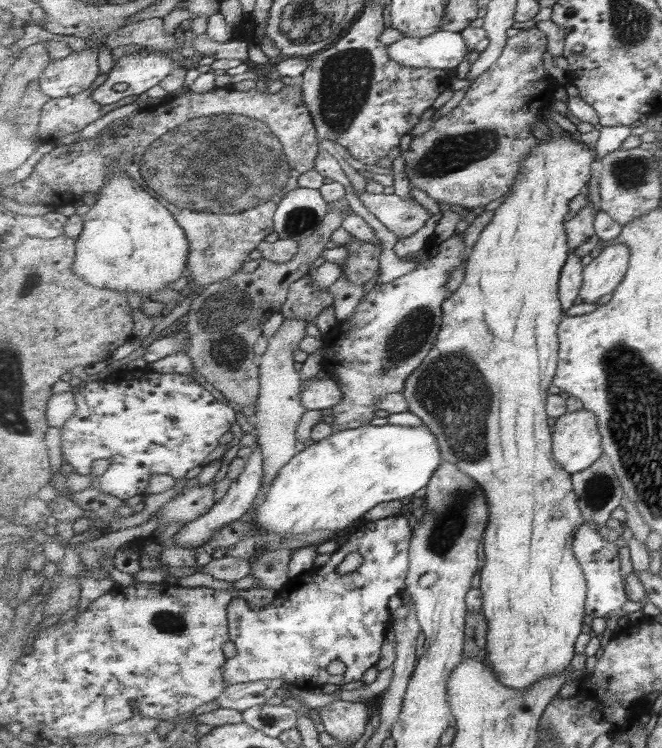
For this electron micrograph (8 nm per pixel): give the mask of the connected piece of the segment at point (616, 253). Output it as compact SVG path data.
M618 242L604 247L598 255L586 261L584 283L580 288L582 302L594 304L603 296L613 294L628 271L630 256L630 248Z

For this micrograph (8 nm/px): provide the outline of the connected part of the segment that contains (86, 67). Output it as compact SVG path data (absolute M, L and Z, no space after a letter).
M92 49L72 52L62 59L53 59L39 79L45 94L65 98L85 92L99 78L99 54Z

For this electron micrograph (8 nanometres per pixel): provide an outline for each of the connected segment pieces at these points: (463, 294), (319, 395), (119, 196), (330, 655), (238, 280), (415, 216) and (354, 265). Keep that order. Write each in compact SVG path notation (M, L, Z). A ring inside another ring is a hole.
M569 133L568 137L552 134L545 140L540 140L538 146L522 162L522 170L514 180L514 186L508 197L494 210L491 221L481 231L478 240L470 249L468 259L461 268L465 272L465 280L459 290L450 294L443 304L443 324L435 342L433 351L415 373L407 378L402 394L409 403L409 412L419 415L437 437L445 462L458 465L484 490L489 505L490 517L484 534L484 557L486 561L480 570L480 589L483 592L483 614L488 620L487 644L484 655L493 666L499 680L509 688L524 691L533 686L538 680L562 675L561 672L572 664L575 655L575 642L583 634L583 622L586 620L587 579L582 564L574 551L575 535L580 526L587 520L583 516L579 504L579 495L575 492L572 474L553 456L553 426L549 424L546 404L548 402L549 386L554 385L558 372L559 360L559 326L565 319L562 300L560 299L559 281L563 267L566 266L572 250L568 243L568 232L565 226L565 214L569 212L569 202L579 196L589 184L591 164L595 160L592 144L581 145L575 141L576 134Z
M317 376L313 381L303 382L302 404L308 409L325 410L342 402L345 395L331 376Z
M114 166L106 186L100 190L96 202L81 216L83 229L76 239L76 256L72 269L95 288L108 288L121 292L139 292L149 299L155 292L165 290L169 284L187 275L190 240L166 205L145 190L126 170Z
M391 515L390 517L384 517L376 521L367 522L365 526L362 526L360 530L351 534L346 544L335 550L330 559L322 567L314 567L309 571L305 571L302 575L291 577L286 583L283 589L278 591L278 598L275 598L271 604L267 606L259 607L253 606L248 600L235 599L228 607L229 621L230 621L230 633L231 641L238 646L238 653L235 658L227 659L226 666L224 667L224 673L226 674L226 681L228 686L232 684L243 684L245 682L259 682L260 680L285 680L289 685L298 687L301 689L311 690L311 688L320 687L324 690L337 687L341 684L347 684L347 682L355 682L355 680L361 680L363 674L373 668L379 660L381 660L381 648L383 648L383 642L385 638L389 636L387 630L392 626L391 615L389 610L389 600L395 595L401 595L403 590L406 589L406 578L410 570L410 544L414 536L414 528L411 528L411 522L405 518L405 516ZM358 552L362 556L363 562L358 569L347 573L344 576L339 576L335 571L335 568L345 560L345 556ZM335 660L340 660L346 665L346 672L342 675L331 675L327 672L327 666Z
M345 199L329 203L324 222L310 237L298 240L299 250L289 262L278 263L263 256L251 259L233 276L211 283L192 300L186 322L191 344L186 354L194 362L195 369L227 400L241 407L251 402L257 406L261 386L255 345L263 334L262 325L270 313L280 313L287 303L290 286L312 274L311 262L322 256L331 234L335 228L342 227L347 213L353 210Z
M365 191L357 196L369 212L372 212L399 238L419 232L433 218L433 214L419 202L405 199L394 193L371 194Z
M353 236L341 245L350 252L348 259L343 264L343 274L350 282L362 286L378 276L377 273L381 267L379 261L381 247L379 245Z

